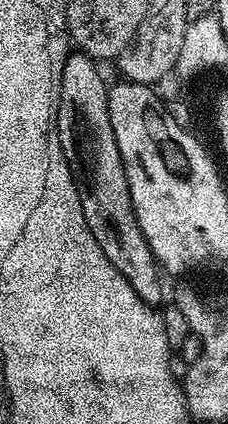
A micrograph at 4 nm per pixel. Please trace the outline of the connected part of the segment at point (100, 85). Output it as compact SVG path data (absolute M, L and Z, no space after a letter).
M67 53L62 75L60 76L60 88L56 91L56 137L60 140L62 161L66 162L70 169L70 181L78 193L78 203L80 204L80 208L84 208L86 227L92 232L92 236L96 236L96 244L100 244L102 255L108 256L111 266L114 266L118 270L118 273L126 277L128 284L132 284L134 297L142 299L143 302L153 303L155 301L154 294L158 294L162 290L163 275L160 273L160 267L157 260L154 259L154 253L148 244L148 240L144 240L144 232L140 232L140 224L136 220L136 212L132 208L132 196L128 192L128 176L124 176L124 160L120 160L120 148L116 148L116 132L112 132L112 120L108 116L108 82L102 79L102 74L98 71L98 66L99 63L95 59L88 57L84 53Z

